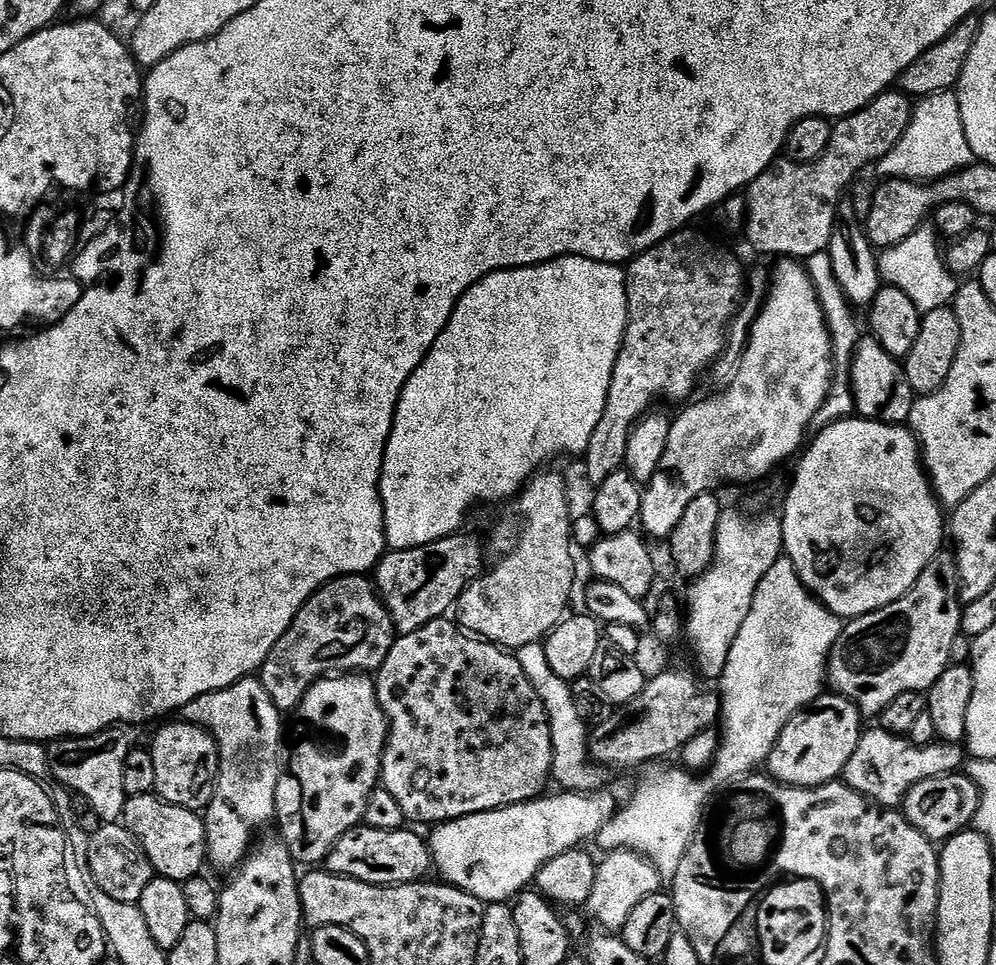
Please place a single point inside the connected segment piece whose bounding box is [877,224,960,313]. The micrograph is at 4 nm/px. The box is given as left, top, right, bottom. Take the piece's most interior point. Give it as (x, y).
(916, 266)

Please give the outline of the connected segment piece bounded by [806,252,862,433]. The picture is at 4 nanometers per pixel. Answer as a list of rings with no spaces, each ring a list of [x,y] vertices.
[[[819,252],[808,257],[806,267],[810,278],[814,282],[814,290],[818,294],[818,302],[824,311],[828,333],[832,339],[832,363],[834,365],[834,375],[832,385],[828,391],[826,402],[822,402],[822,410],[814,414],[811,431],[820,432],[826,425],[833,424],[839,420],[849,419],[856,412],[856,404],[852,400],[852,386],[850,383],[850,365],[852,355],[856,353],[856,346],[862,339],[860,328],[856,325],[854,306],[849,303],[842,286],[838,286],[838,277],[834,274],[834,262],[830,262],[828,252]]]

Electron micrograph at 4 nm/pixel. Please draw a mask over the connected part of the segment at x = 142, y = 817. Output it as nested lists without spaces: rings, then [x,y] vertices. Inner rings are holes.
[[[155,794],[129,796],[122,823],[130,830],[130,834],[134,834],[134,838],[138,838],[142,850],[146,850],[146,858],[150,858],[152,871],[157,877],[183,882],[205,871],[208,839],[201,813],[174,806]]]

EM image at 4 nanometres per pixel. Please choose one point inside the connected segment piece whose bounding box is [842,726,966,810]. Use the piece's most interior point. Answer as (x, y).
(885, 767)

